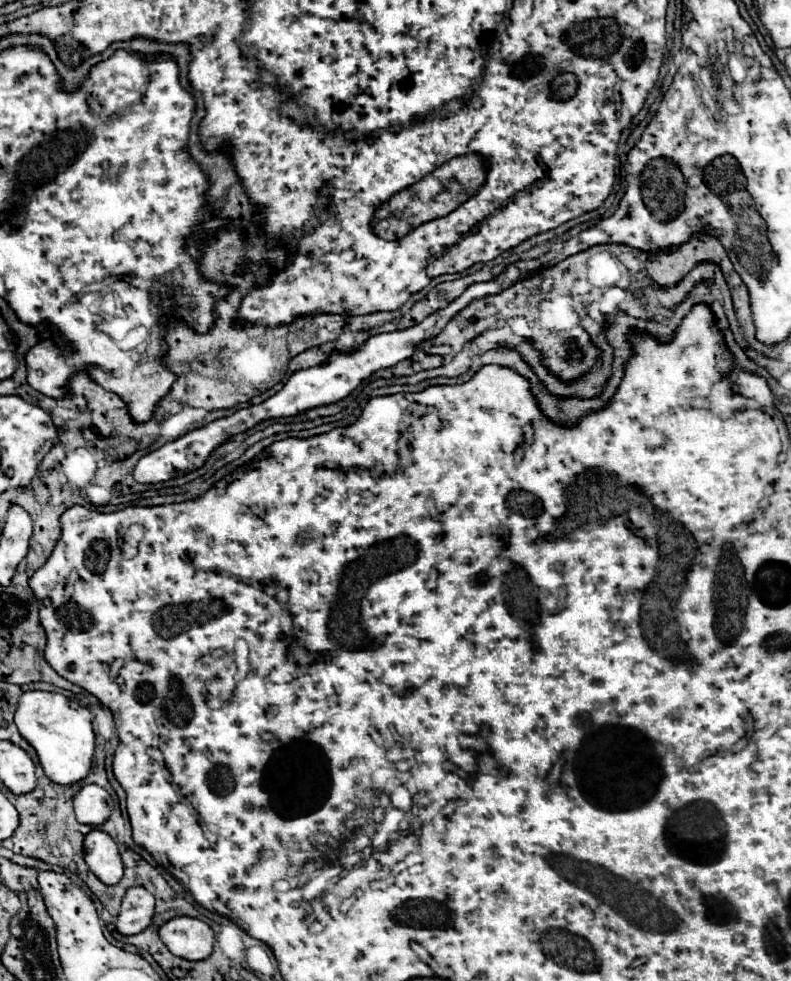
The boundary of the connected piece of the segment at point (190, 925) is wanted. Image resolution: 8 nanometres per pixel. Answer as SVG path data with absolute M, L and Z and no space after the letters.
M177 916L159 928L159 938L179 958L205 960L213 952L215 934L197 918Z

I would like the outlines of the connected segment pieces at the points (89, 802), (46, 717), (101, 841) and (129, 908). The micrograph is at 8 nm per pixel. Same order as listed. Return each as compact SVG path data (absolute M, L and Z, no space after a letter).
M89 784L75 794L73 806L75 806L75 816L81 824L101 826L111 814L113 800L105 788L97 784Z
M25 692L19 700L15 712L15 724L21 736L35 748L39 762L49 780L57 784L75 784L83 780L93 762L95 734L93 734L93 716L87 708L55 692Z
M91 830L83 842L85 862L103 884L117 884L123 876L123 862L115 840L103 830Z
M133 886L133 888L127 890L127 894L125 894L123 902L121 902L121 910L119 910L115 928L123 936L139 934L151 924L153 912L155 912L153 894L149 894L141 886Z

